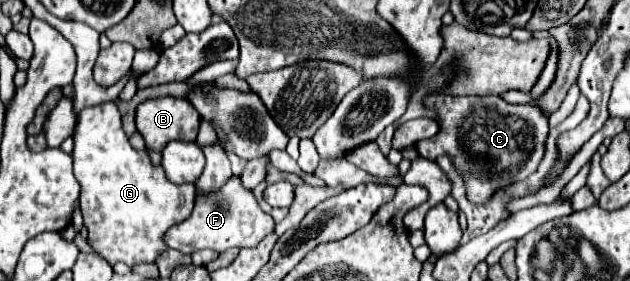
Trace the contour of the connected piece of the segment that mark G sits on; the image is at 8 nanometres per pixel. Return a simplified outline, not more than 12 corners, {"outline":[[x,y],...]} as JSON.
{"outline":[[114,102],[78,112],[72,158],[94,252],[154,262],[190,216]]}

